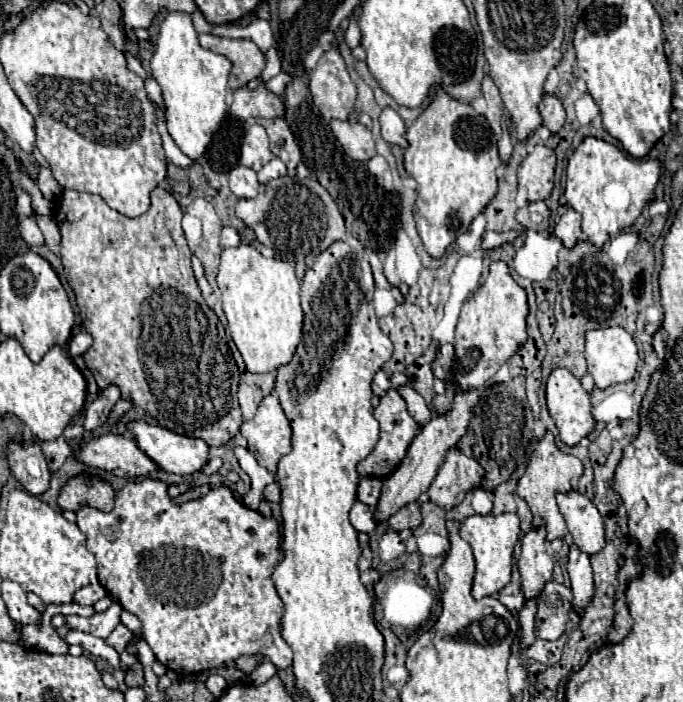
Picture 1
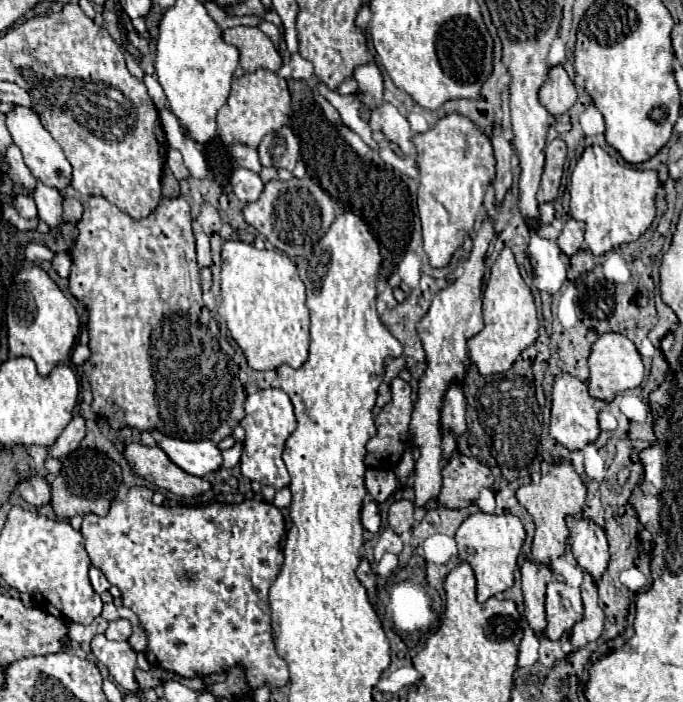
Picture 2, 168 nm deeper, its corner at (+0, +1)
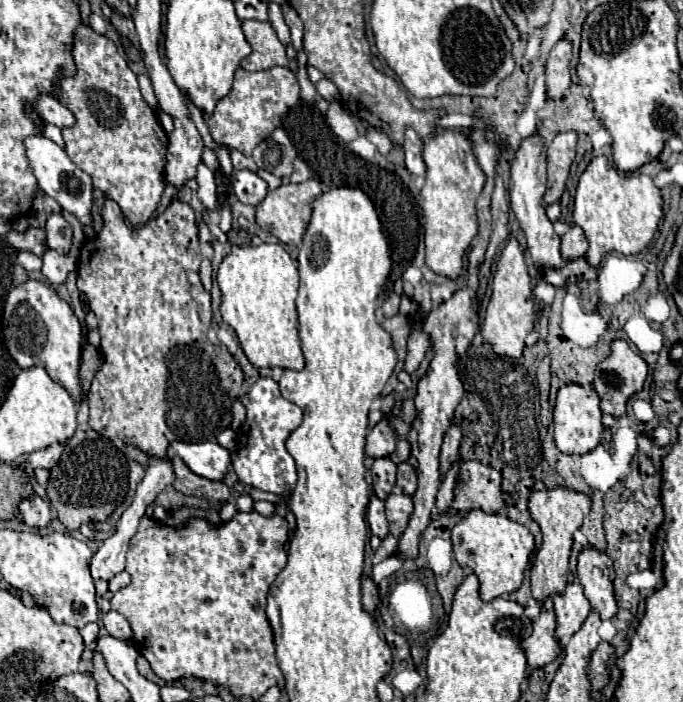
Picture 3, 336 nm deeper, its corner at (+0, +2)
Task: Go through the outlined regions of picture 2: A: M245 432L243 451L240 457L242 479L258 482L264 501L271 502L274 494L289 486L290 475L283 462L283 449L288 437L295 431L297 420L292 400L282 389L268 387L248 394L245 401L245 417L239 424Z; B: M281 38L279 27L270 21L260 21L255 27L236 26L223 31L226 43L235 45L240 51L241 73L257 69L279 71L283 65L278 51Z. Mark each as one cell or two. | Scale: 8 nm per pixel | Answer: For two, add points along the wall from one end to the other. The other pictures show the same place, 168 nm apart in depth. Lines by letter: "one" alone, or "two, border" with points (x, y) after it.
A: one
B: two, border (258, 26), (268, 37), (277, 47)

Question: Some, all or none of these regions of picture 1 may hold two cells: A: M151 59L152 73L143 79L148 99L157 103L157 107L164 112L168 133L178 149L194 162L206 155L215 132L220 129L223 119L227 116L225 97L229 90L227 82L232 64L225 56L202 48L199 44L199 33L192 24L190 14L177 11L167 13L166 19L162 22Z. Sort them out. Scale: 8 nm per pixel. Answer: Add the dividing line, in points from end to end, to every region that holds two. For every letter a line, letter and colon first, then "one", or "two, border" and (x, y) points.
A: two, border (151, 74), (159, 85), (164, 111)

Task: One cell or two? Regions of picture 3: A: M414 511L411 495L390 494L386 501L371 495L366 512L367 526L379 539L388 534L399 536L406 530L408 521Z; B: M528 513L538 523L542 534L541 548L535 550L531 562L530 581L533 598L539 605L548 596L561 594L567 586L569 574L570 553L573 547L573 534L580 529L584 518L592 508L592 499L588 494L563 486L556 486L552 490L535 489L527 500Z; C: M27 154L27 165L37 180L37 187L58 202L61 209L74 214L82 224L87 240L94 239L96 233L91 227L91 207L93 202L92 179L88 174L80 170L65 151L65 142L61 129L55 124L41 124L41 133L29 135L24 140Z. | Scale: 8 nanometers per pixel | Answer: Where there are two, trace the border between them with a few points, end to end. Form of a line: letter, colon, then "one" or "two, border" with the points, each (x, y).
A: two, border (385, 501), (384, 515), (388, 522), (389, 533)
B: one
C: two, border (40, 133), (52, 140), (64, 148)

